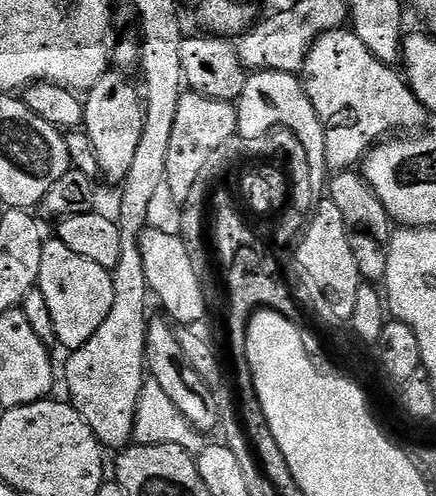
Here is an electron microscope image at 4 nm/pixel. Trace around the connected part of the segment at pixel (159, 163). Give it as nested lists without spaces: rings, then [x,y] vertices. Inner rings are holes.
[[[143,30],[139,34],[137,64],[139,68],[143,68],[144,87],[142,86],[142,89],[145,91],[143,131],[141,132],[141,144],[137,144],[137,152],[133,155],[129,176],[125,176],[125,180],[121,183],[123,199],[119,202],[119,214],[117,213],[121,232],[121,260],[117,260],[117,268],[111,271],[113,308],[109,308],[109,316],[105,316],[105,324],[101,324],[101,328],[97,328],[97,332],[93,332],[91,339],[85,344],[81,344],[81,348],[72,350],[66,355],[67,390],[71,393],[69,401],[108,451],[122,451],[135,436],[137,404],[143,391],[147,369],[147,323],[149,321],[147,298],[149,302],[152,297],[145,280],[145,260],[141,260],[139,238],[143,235],[143,231],[148,229],[147,217],[151,214],[151,205],[154,204],[159,190],[161,194],[167,180],[165,160],[169,153],[169,139],[173,133],[175,117],[177,117],[177,104],[181,104],[181,96],[185,92],[183,65],[181,64],[181,44],[184,37],[184,31],[179,30]]]

